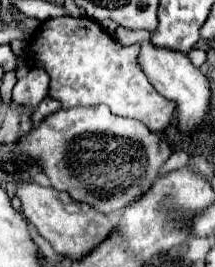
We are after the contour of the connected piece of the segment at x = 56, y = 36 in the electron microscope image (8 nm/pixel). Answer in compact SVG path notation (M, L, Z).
M59 17L41 23L27 45L27 57L33 65L49 73L49 97L59 101L61 109L105 103L113 115L137 119L157 133L169 125L175 103L161 97L147 81L147 75L137 63L137 49L139 45L119 45L89 17Z

